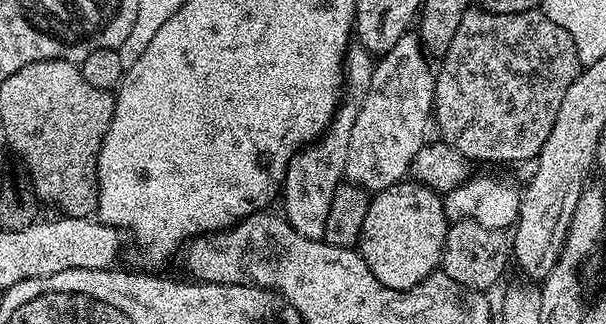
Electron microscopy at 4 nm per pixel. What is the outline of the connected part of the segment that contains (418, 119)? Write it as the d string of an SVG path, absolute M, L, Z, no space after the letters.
M403 36L379 57L373 67L371 85L360 104L354 130L351 131L345 177L349 183L374 194L401 183L411 171L414 156L428 140L426 134L432 124L434 102L414 102L408 94L408 74L380 72L379 69L384 64L394 64L394 58L396 64L398 60L404 62L408 50L412 48L423 51L423 43L417 37Z

